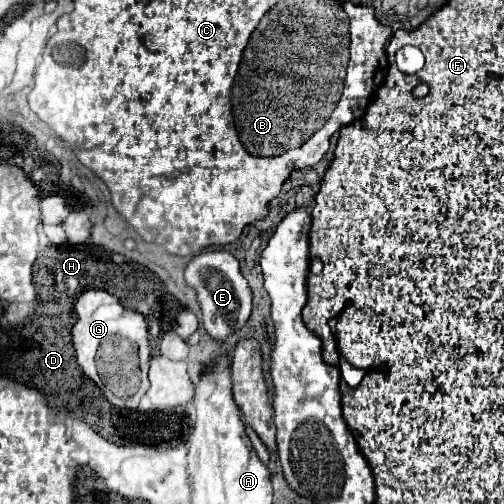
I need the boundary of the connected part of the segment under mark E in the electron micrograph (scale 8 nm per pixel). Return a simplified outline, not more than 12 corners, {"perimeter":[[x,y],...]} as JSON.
{"perimeter":[[231,252],[195,256],[185,280],[203,326],[223,340],[251,314],[251,290]]}

